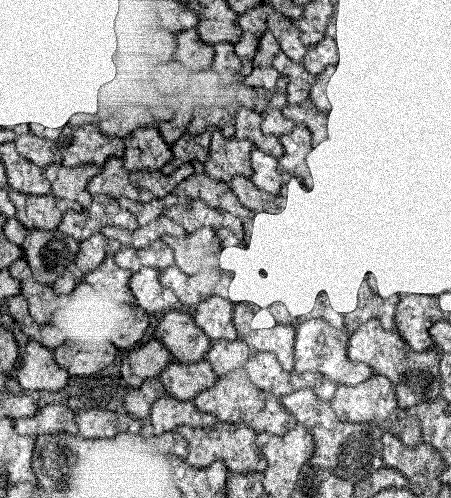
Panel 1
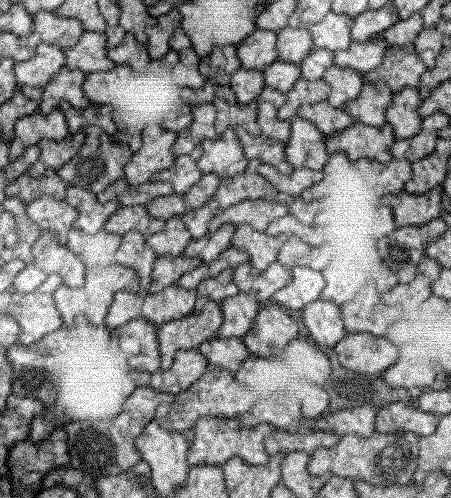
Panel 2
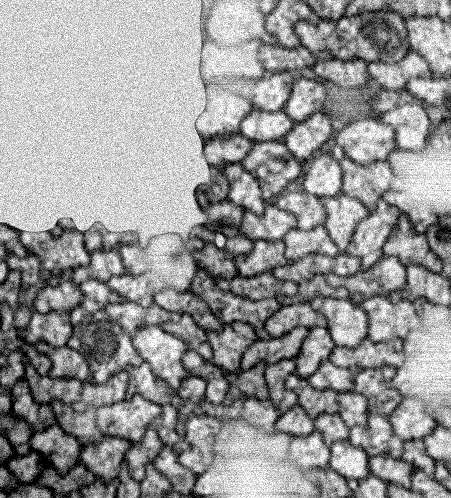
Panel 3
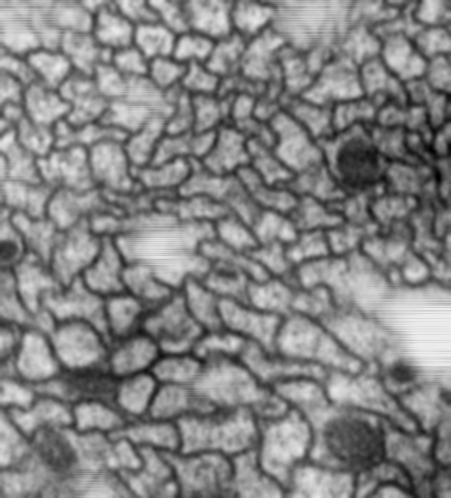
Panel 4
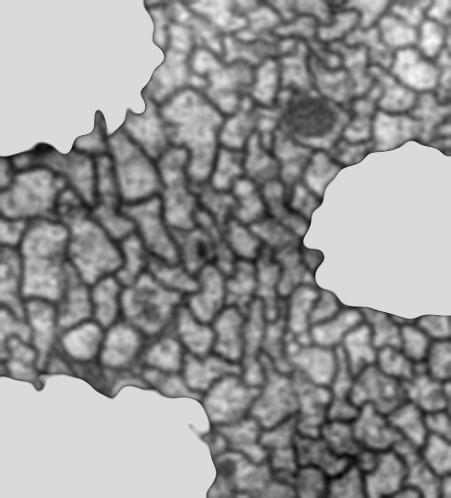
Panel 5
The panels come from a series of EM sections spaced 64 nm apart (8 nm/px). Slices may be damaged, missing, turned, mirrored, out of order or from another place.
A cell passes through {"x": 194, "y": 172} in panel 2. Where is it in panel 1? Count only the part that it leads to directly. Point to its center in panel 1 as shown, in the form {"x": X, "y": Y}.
{"x": 267, "y": 175}

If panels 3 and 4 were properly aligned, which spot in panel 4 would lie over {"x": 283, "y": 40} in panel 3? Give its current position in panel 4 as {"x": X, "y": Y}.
{"x": 156, "y": 454}

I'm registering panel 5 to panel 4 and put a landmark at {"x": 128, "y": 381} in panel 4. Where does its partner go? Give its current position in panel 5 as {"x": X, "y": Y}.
{"x": 94, "y": 348}

